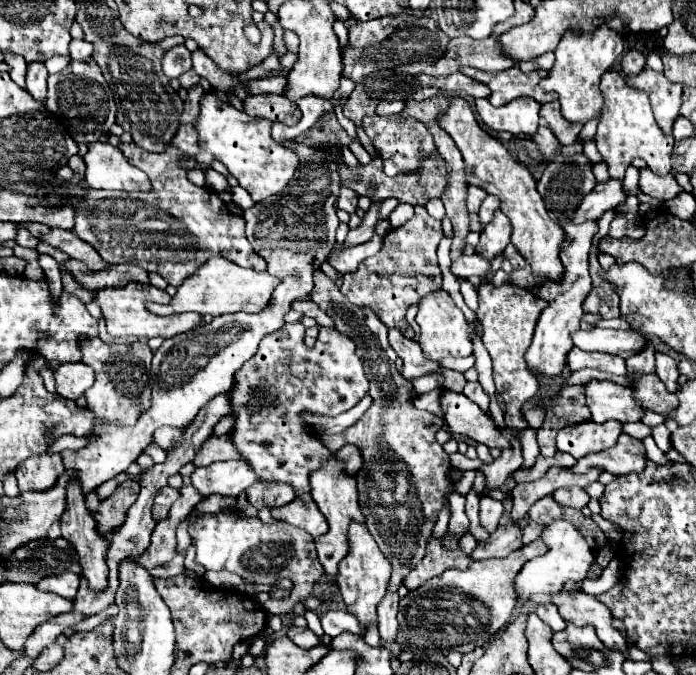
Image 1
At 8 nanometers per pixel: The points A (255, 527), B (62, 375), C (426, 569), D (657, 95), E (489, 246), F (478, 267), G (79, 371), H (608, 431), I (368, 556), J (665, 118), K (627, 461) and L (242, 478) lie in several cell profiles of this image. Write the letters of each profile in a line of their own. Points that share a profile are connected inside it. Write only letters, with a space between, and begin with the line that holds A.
A
B G
C
D J
E
F
H
I
K
L

